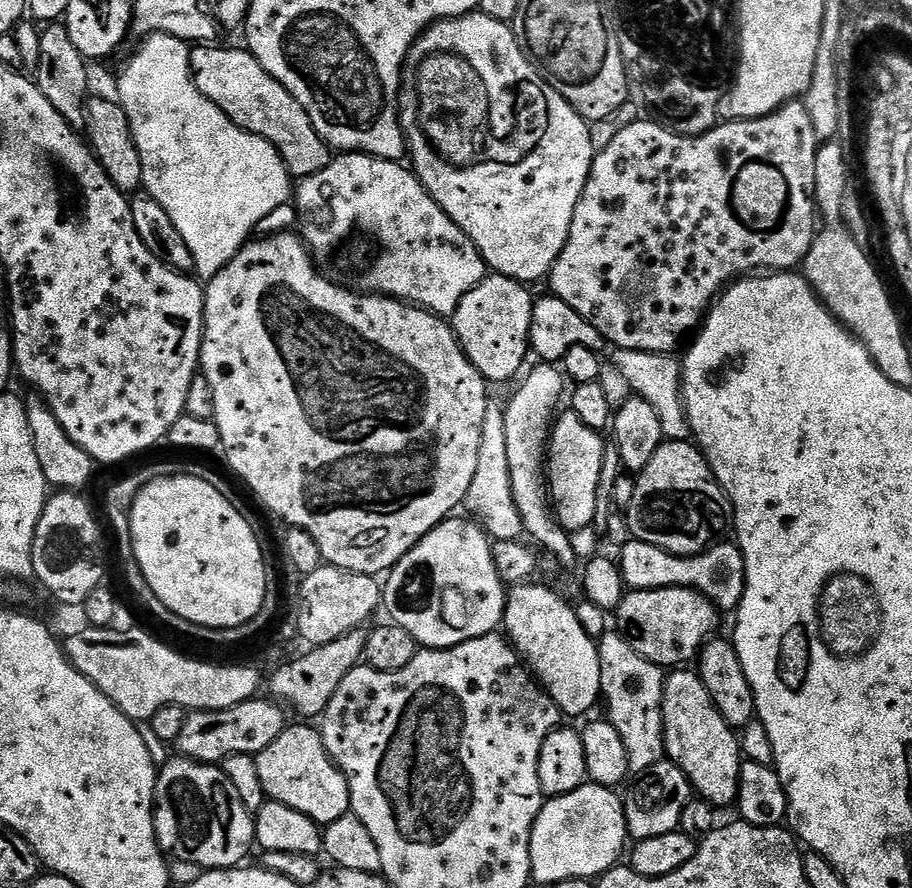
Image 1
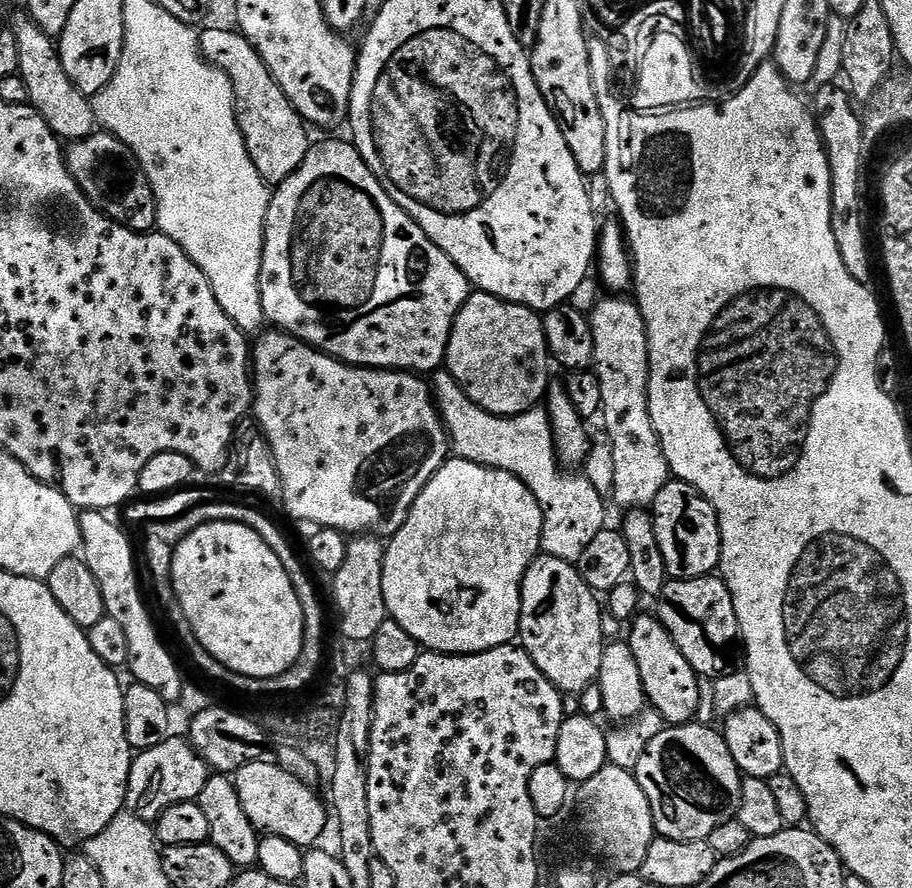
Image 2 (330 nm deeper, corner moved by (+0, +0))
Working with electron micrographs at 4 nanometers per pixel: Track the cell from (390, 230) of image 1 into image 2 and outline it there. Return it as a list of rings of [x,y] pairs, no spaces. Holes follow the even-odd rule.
[[[344,140],[313,143],[302,166],[298,166],[298,170],[294,170],[294,174],[290,174],[290,178],[282,181],[272,192],[272,201],[264,223],[264,253],[260,271],[264,319],[273,329],[286,332],[296,340],[333,356],[335,360],[341,360],[343,364],[354,364],[357,368],[391,368],[397,372],[417,374],[435,373],[445,363],[448,355],[448,343],[456,315],[460,313],[460,307],[468,301],[468,279],[466,274],[462,274],[460,267],[424,233],[422,226],[418,226],[418,222],[414,222],[414,218],[410,218],[410,214],[406,214],[402,206],[392,201],[390,194],[373,172],[372,165],[364,159],[356,145]]]

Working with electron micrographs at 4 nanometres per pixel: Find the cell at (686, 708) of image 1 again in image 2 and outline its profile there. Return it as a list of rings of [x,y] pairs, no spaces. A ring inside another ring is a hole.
[[[640,614],[631,621],[626,632],[626,643],[634,650],[634,658],[638,662],[638,674],[642,674],[642,686],[647,703],[662,714],[665,725],[691,724],[697,719],[696,711],[700,708],[701,677],[686,662],[682,650],[670,638],[670,634],[662,626],[655,615]]]

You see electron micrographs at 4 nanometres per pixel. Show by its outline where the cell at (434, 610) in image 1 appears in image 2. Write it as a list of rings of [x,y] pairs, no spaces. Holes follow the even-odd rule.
[[[449,458],[444,461],[444,465],[434,474],[434,478],[430,478],[430,482],[426,482],[426,486],[422,490],[422,494],[418,494],[418,498],[414,502],[414,506],[408,512],[406,522],[402,522],[402,526],[387,541],[384,550],[384,565],[382,566],[382,594],[386,598],[386,606],[388,607],[388,615],[391,619],[398,622],[398,626],[402,626],[402,630],[406,630],[406,634],[410,634],[410,638],[414,638],[420,643],[421,649],[430,652],[442,652],[445,656],[473,656],[475,652],[485,652],[491,648],[502,648],[511,645],[513,641],[520,635],[520,583],[524,580],[526,570],[532,564],[537,556],[541,555],[540,535],[542,534],[542,506],[538,506],[538,502],[534,498],[534,494],[530,494],[530,490],[521,480],[514,478],[514,474],[510,474],[501,468],[487,468],[481,464],[475,464],[469,460],[459,458]]]

